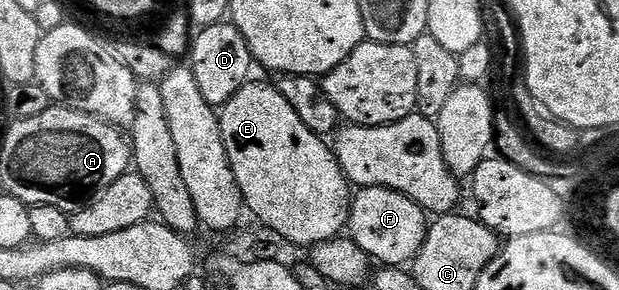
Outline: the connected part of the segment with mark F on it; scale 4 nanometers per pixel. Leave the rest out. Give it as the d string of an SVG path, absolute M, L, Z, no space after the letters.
M368 187L367 189L359 188L353 194L350 203L348 236L379 266L402 267L413 262L414 256L424 243L427 228L426 210L396 191L384 187Z

